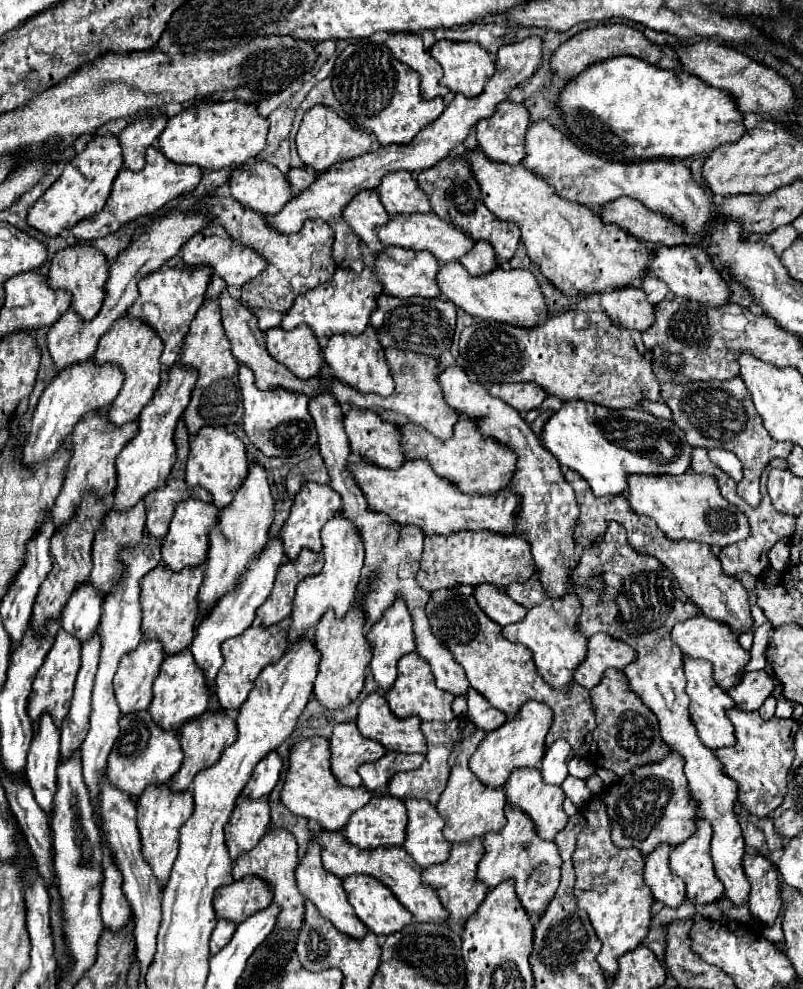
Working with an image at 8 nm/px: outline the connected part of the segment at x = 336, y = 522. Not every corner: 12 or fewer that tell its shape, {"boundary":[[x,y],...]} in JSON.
{"boundary":[[337,513],[321,529],[325,565],[299,583],[293,633],[349,611],[365,549]]}

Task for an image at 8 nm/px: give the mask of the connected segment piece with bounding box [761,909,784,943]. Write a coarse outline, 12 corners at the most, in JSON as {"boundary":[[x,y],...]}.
{"boundary":[[781,909],[775,923],[761,933],[771,942],[783,941]]}

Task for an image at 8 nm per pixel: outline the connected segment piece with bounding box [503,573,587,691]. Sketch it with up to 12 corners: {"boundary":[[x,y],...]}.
{"boundary":[[537,573],[509,585],[527,607],[503,627],[529,647],[541,677],[555,689],[573,685],[587,639],[575,591],[549,597]]}

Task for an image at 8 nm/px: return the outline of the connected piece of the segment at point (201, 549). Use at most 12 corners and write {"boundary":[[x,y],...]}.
{"boundary":[[201,499],[175,507],[163,561],[173,571],[207,559],[217,507]]}

